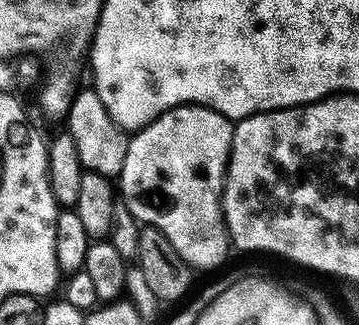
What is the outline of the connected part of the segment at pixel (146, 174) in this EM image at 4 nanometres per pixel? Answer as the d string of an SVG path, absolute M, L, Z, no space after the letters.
M184 105L169 109L165 114L158 115L147 127L142 127L140 131L134 132L128 138L127 152L125 153L125 165L121 165L121 173L117 177L117 191L121 196L122 206L129 209L131 216L139 220L140 224L157 229L165 233L169 245L177 249L177 253L193 269L199 267L207 271L210 267L219 267L227 259L227 247L229 251L229 236L227 233L227 222L223 219L223 185L227 178L227 165L231 158L231 146L233 145L233 133L235 123L225 118L221 113L217 113L211 107L201 107L198 105Z

